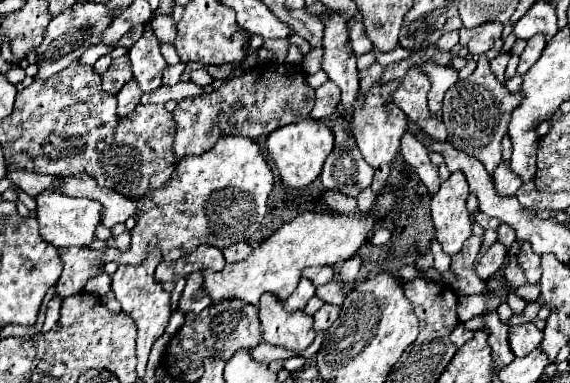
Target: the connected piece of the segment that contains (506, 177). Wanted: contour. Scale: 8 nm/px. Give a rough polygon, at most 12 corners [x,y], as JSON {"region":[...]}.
{"region":[[509,164],[493,172],[495,188],[501,196],[515,196],[523,184]]}

